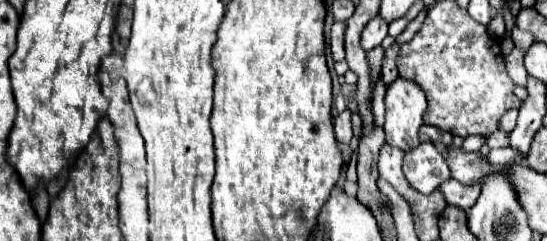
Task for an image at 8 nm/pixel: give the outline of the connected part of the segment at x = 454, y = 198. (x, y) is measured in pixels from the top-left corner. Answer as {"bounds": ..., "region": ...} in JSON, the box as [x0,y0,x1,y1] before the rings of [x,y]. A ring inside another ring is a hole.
{"bounds":[439,178,481,210],"region":[[[449,178],[447,182],[443,182],[439,186],[439,190],[443,192],[447,204],[459,206],[463,210],[469,210],[477,202],[479,192],[481,192],[479,186],[465,186],[465,184],[461,184],[461,182],[453,180],[453,178]]]}

